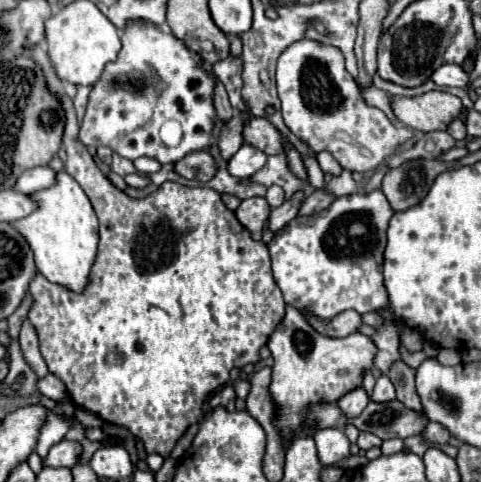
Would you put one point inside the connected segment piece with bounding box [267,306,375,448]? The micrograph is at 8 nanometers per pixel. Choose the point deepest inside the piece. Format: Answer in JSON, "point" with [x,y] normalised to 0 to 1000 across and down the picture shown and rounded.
{"point":[642,761]}

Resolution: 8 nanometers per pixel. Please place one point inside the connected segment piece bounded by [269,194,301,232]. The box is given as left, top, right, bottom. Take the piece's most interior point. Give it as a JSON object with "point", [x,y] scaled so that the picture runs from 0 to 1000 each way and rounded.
{"point":[597,438]}

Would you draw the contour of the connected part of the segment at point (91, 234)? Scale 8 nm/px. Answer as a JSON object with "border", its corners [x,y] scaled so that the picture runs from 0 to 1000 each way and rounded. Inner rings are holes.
{"border":[[[127,353],[114,365],[114,382],[94,394],[69,398],[64,415],[77,423],[77,436],[69,436],[60,448],[44,456],[23,461],[23,469],[56,498],[56,506],[69,519],[77,560],[102,585],[168,606],[173,593],[181,589],[181,568],[198,539],[206,498],[202,448],[181,402],[152,365]]]}

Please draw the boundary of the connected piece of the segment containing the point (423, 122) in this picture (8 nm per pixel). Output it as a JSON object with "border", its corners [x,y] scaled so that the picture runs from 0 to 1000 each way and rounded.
{"border":[[[884,191],[875,199],[813,199],[813,224],[821,245],[867,270],[900,274],[925,270],[938,245],[950,245],[963,216],[950,199],[929,191]]]}

